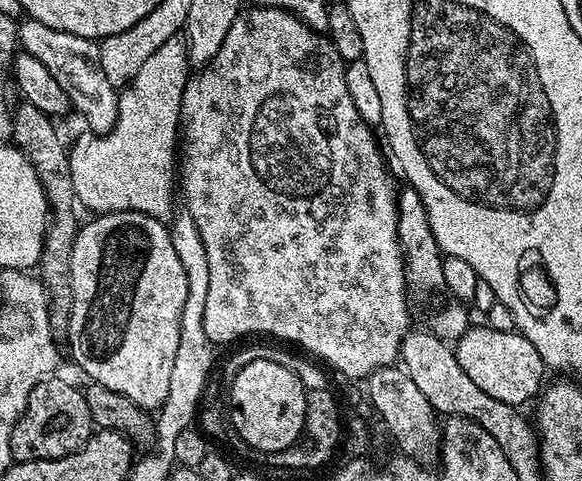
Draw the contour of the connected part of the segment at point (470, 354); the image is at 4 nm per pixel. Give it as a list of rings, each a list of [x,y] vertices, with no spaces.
[[[469,326],[468,331],[455,342],[454,350],[458,357],[458,363],[462,369],[469,374],[470,381],[478,386],[482,392],[489,394],[496,401],[502,401],[503,404],[510,404],[515,407],[522,407],[522,404],[532,400],[540,393],[544,380],[542,377],[546,374],[546,368],[542,361],[541,354],[534,345],[530,344],[529,339],[515,330],[502,331],[492,327]]]

